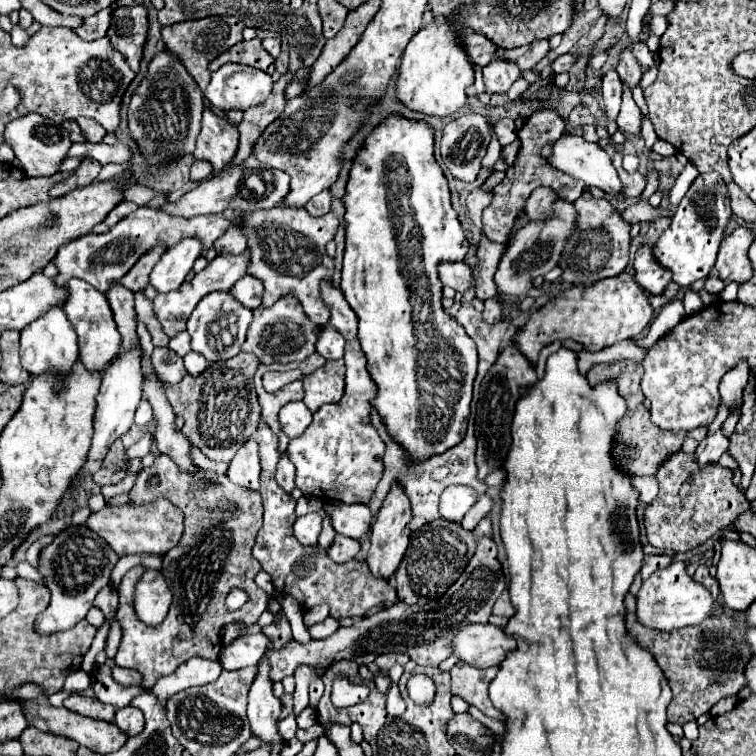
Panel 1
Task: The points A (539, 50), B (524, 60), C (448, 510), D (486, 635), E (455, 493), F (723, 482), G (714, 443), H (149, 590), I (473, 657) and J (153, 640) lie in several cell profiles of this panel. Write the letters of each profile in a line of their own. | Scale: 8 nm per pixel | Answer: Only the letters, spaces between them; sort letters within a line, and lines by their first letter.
A B
C E
D I
F
G
H
J

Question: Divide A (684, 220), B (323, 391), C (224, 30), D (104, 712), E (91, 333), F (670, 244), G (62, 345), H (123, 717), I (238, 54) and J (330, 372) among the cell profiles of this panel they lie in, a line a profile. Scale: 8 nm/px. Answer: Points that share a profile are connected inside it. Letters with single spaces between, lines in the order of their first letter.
A F
B J
C
D
E
G
H
I

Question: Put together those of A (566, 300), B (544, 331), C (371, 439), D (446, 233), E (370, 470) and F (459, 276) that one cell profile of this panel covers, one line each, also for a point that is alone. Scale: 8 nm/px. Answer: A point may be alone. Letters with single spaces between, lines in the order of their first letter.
A B
C E
D
F

